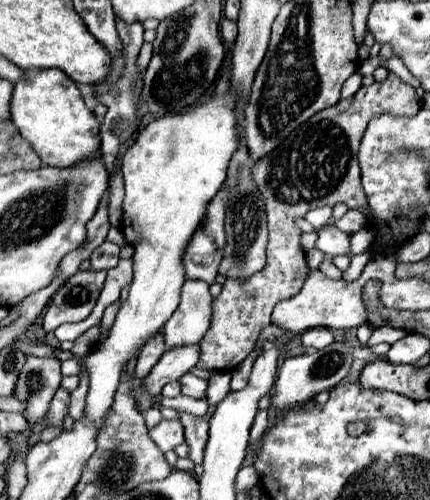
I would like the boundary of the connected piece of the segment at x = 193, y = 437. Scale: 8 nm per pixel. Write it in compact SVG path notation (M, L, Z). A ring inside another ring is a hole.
M178 412L178 414L180 414L180 420L184 424L186 444L190 446L188 458L194 464L202 464L202 452L204 452L204 446L208 442L208 420L198 418L194 414L186 414L186 412Z

